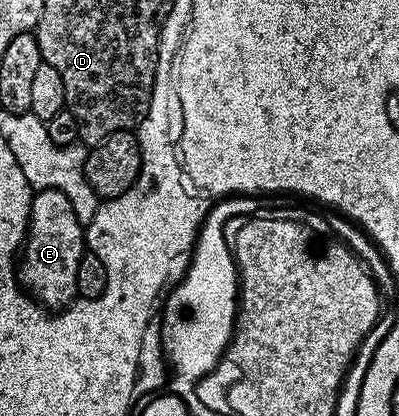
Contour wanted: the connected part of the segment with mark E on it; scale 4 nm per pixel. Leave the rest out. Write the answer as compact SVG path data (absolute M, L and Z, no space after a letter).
M58 190L35 191L28 217L28 234L18 262L20 285L49 311L69 306L77 297L78 266L85 253L86 226L78 220L70 200Z

